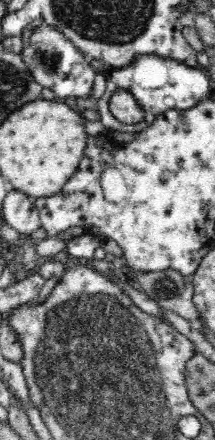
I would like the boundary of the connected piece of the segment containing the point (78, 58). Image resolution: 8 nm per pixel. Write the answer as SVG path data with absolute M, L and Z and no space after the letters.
M42 22L30 29L28 43L21 51L22 60L38 85L50 89L60 98L87 97L97 73L91 67L90 59L62 31Z

